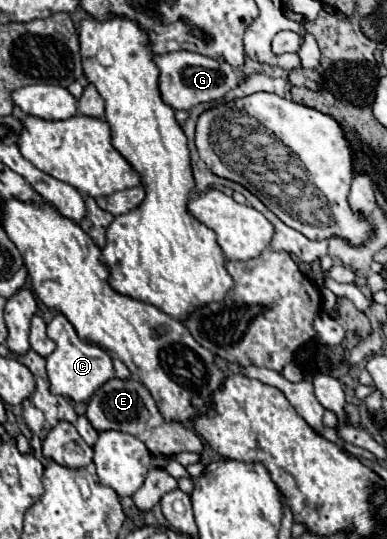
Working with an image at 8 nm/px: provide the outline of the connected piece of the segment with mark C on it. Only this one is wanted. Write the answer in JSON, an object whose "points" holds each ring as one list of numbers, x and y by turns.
{"points":[[56,313,54,319,48,323,48,337,56,343,56,349,46,357,46,371,50,381,50,391,54,395,64,395,72,401,88,401,92,393,104,385,108,379,114,377,114,367,110,355,96,343,86,343,78,337,72,323,62,315]]}

